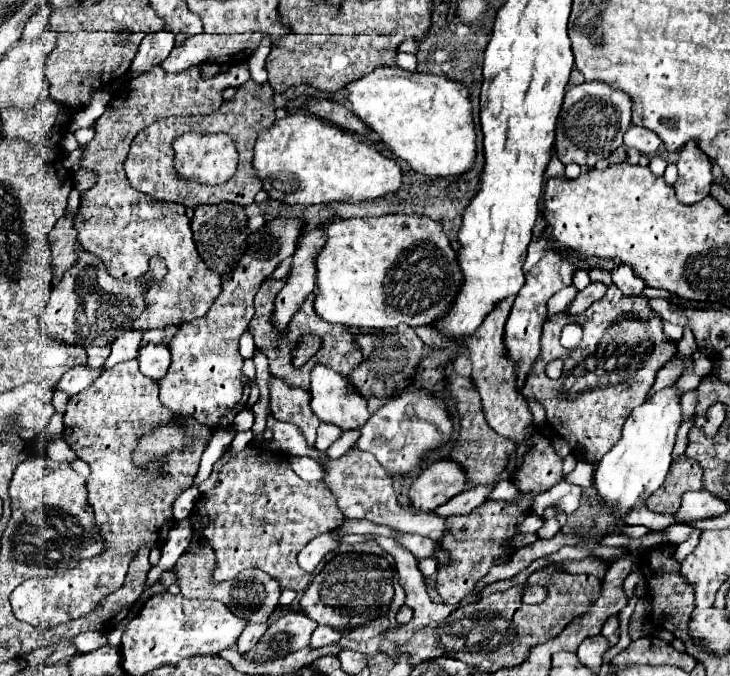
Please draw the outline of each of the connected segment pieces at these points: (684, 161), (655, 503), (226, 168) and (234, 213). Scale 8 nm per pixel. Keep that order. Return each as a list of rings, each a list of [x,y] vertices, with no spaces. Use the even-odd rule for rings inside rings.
[[[688,142],[678,158],[678,180],[674,184],[674,192],[678,202],[696,204],[710,194],[712,184],[712,164],[710,158],[696,146],[696,142]]]
[[[678,458],[668,472],[668,478],[652,498],[648,498],[646,506],[652,512],[676,512],[680,506],[680,496],[688,490],[702,490],[702,468],[690,458]]]
[[[184,134],[176,138],[174,142],[174,166],[180,176],[198,180],[202,184],[222,184],[228,178],[232,178],[236,164],[238,164],[238,154],[234,148],[232,138],[226,134]]]
[[[220,202],[220,204],[214,204],[214,206],[200,204],[194,210],[196,212],[194,212],[194,218],[192,218],[192,232],[194,232],[194,242],[196,242],[196,248],[198,248],[198,254],[210,270],[224,276],[230,270],[234,270],[236,264],[240,262],[240,258],[246,254],[248,216],[244,212],[244,206]]]

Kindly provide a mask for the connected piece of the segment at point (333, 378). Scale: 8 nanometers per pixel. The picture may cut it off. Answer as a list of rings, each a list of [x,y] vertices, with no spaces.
[[[316,364],[310,376],[310,406],[322,422],[338,424],[342,430],[348,430],[360,428],[370,418],[366,398],[354,392],[344,376],[322,364]]]

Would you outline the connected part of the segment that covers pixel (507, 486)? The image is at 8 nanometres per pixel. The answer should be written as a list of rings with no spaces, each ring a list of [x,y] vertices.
[[[500,482],[496,486],[496,490],[490,494],[492,500],[506,500],[506,502],[512,502],[512,500],[520,500],[524,496],[524,492],[512,484],[512,482]]]

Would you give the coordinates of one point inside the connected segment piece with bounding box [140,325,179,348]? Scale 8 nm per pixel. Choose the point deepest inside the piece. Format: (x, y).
(165, 335)

